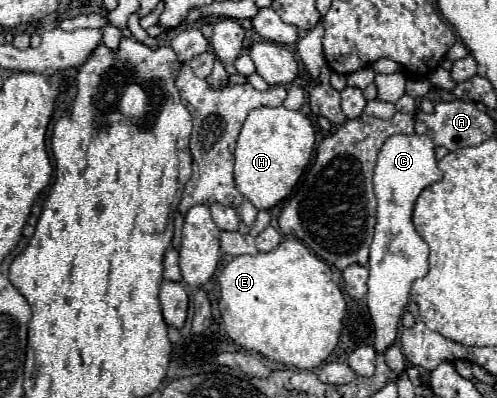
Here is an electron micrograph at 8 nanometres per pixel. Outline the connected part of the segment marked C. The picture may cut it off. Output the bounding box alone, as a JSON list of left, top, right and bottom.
[368,135,442,353]

